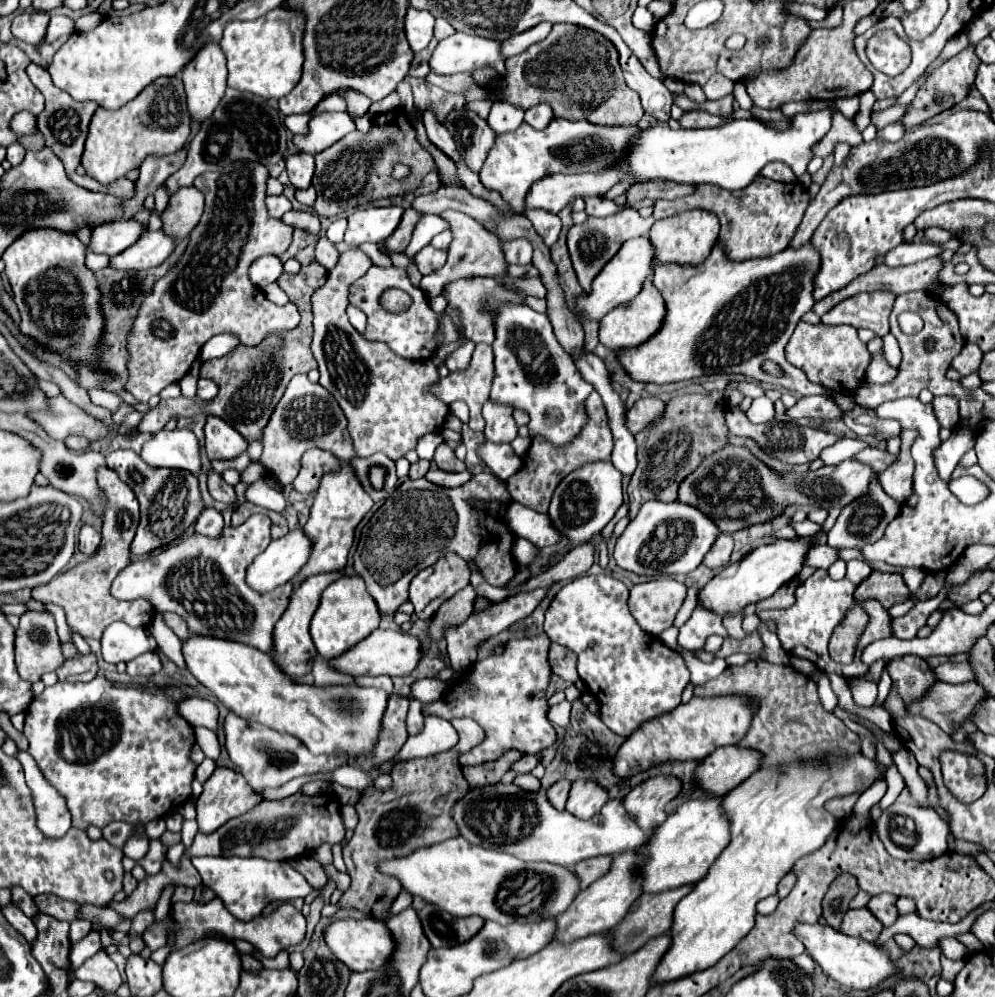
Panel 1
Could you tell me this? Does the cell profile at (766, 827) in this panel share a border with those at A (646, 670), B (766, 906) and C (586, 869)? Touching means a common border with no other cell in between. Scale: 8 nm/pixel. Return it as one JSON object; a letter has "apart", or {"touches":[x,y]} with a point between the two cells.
{"A":"apart","B":{"touches":[761,899]},"C":"apart"}

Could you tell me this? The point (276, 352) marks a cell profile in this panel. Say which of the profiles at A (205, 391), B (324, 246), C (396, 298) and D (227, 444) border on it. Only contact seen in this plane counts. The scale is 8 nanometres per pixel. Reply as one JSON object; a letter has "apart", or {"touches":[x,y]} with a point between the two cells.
{"A":{"touches":[212,398]},"B":{"touches":[321,264]},"C":"apart","D":{"touches":[230,425]}}

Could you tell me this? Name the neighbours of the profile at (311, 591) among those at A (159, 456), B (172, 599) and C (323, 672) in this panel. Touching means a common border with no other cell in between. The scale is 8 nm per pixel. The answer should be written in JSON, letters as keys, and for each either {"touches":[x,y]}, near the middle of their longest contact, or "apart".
{"A":"apart","B":{"touches":[278,620]},"C":{"touches":[313,663]}}

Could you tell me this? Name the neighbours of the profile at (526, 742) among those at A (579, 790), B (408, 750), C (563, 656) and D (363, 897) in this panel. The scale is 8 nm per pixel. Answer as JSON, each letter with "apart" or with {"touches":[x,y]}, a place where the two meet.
{"A":"apart","B":{"touches":[439,716]},"C":{"touches":[547,658]},"D":{"touches":[472,746]}}

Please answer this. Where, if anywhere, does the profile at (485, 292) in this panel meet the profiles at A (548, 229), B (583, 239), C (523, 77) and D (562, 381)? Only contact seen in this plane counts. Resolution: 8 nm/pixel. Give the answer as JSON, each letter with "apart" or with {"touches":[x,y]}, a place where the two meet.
{"A":"apart","B":"apart","C":"apart","D":{"touches":[496,314]}}

